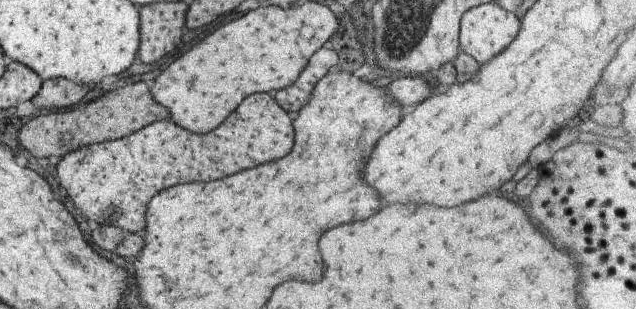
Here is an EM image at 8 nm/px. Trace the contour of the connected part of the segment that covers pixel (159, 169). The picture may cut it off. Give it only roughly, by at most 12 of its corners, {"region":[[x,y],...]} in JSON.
{"region":[[267,93],[204,134],[169,119],[81,146],[56,165],[87,219],[145,227],[175,183],[287,155]]}

